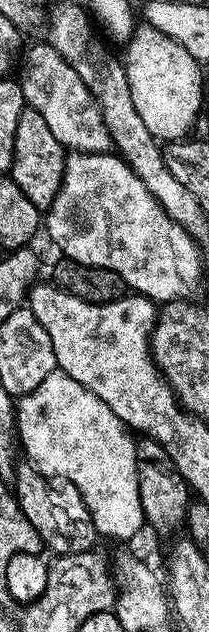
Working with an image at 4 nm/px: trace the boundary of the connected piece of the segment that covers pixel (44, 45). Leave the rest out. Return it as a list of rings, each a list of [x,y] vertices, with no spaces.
[[[40,40],[36,46],[26,47],[21,58],[23,71],[17,74],[17,81],[23,93],[24,103],[30,109],[41,112],[45,124],[49,124],[53,136],[68,151],[81,154],[106,154],[112,149],[111,133],[101,116],[101,108],[85,86],[85,80],[77,76],[73,64],[57,52],[46,41]]]

